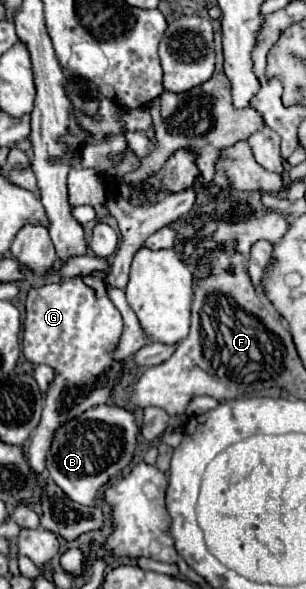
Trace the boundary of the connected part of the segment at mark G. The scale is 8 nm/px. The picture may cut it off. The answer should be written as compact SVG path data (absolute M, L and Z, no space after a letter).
M95 275L73 277L31 289L25 309L23 355L35 365L51 365L57 373L47 391L41 423L33 431L27 451L31 471L41 475L45 469L43 457L51 447L51 433L55 433L55 429L59 429L59 425L67 423L71 417L77 417L79 413L101 405L111 397L111 389L117 385L121 375L121 361L115 361L111 353L119 343L123 319L107 295L107 283Z

